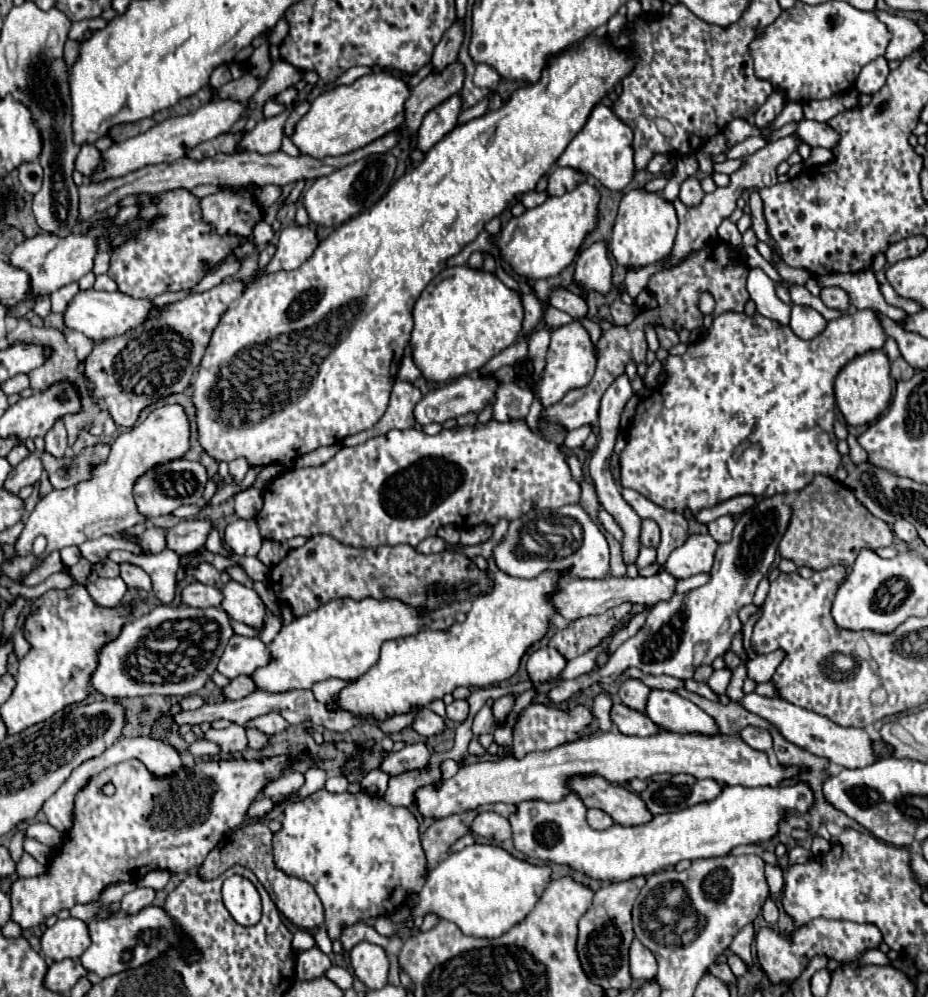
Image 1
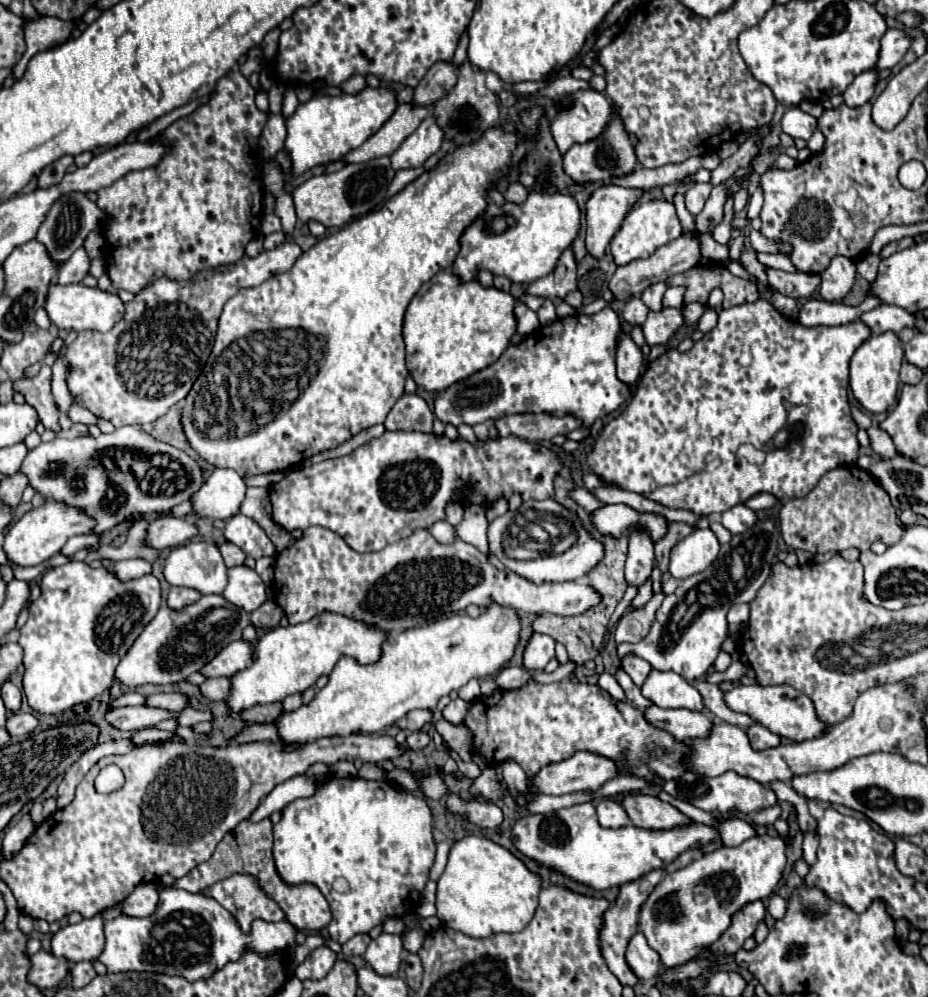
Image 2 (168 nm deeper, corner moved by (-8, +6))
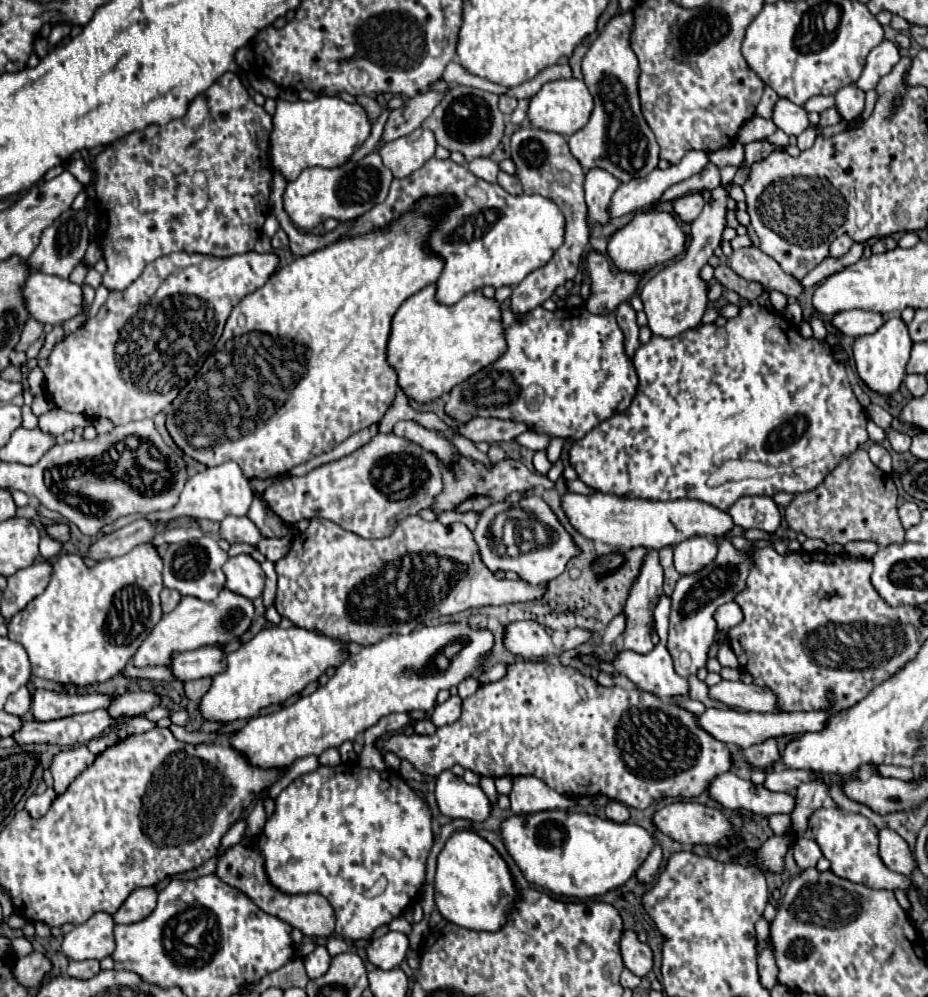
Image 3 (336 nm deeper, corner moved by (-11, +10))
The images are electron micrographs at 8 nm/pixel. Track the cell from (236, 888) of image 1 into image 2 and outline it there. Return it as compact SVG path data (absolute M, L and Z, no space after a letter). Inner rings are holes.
M166 889L160 893L158 909L144 919L120 915L104 923L106 945L98 961L102 961L108 973L120 971L156 971L166 975L182 975L188 981L210 977L216 969L228 961L236 961L244 949L252 949L260 955L272 951L294 951L296 929L288 921L266 923L256 919L252 933L244 937L234 917L218 905L214 899L194 895L182 889Z

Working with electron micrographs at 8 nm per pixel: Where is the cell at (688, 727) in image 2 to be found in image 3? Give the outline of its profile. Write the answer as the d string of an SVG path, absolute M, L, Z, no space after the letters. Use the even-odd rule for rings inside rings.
M707 709L703 715L699 715L701 727L711 733L715 739L727 743L727 745L739 745L747 749L749 745L757 745L757 741L767 741L769 737L795 737L801 733L815 733L825 729L825 721L829 721L831 713L827 709L819 711L803 711L803 713L745 713L735 709Z

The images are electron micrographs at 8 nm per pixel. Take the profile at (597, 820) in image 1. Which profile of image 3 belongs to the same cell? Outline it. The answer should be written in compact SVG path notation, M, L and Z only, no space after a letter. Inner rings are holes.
M609 801L607 805L605 805L605 815L607 815L607 819L611 819L611 821L615 821L615 823L625 823L625 821L629 821L629 809L621 803L621 801Z

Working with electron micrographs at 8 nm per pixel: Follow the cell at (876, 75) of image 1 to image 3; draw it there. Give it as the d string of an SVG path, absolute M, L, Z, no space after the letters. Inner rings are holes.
M847 85L845 89L841 89L841 93L835 93L835 109L841 115L841 119L851 123L851 129L857 129L861 125L863 107L865 93L855 85Z

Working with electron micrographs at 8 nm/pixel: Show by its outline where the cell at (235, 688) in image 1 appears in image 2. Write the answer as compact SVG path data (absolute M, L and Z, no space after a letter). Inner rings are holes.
M216 677L216 679L206 679L200 685L200 691L206 699L212 701L226 701L226 697L230 695L230 679L228 677Z

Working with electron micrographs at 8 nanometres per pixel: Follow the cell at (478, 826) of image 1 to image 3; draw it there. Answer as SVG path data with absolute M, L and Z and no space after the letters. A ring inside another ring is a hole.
M443 771L435 783L435 797L443 815L453 819L469 819L475 823L489 817L491 805L481 787L467 785L463 777L453 775L451 771Z

